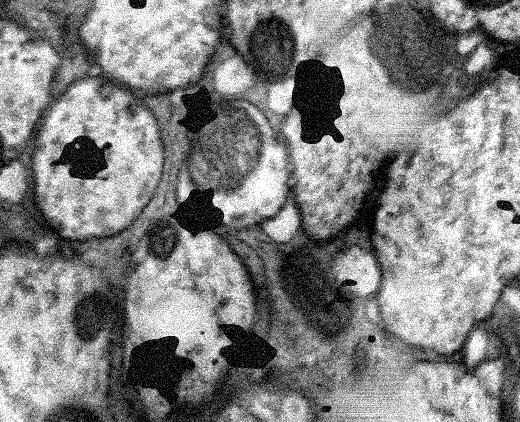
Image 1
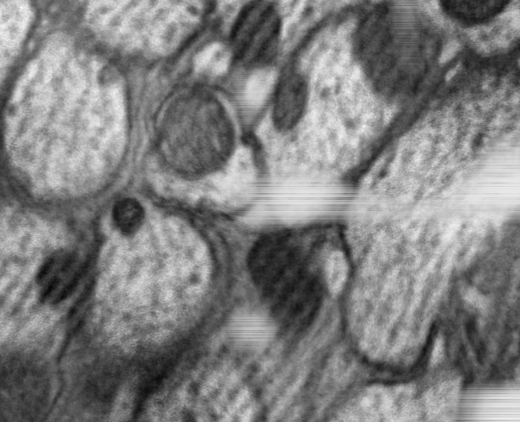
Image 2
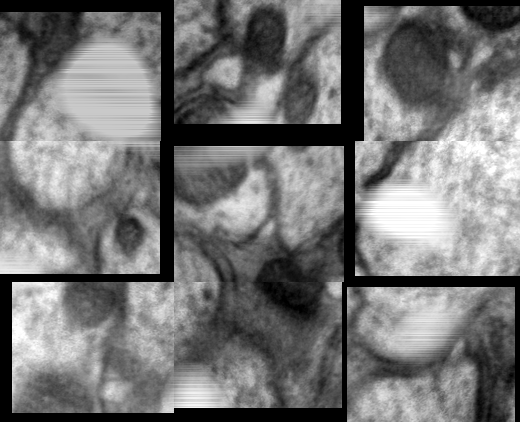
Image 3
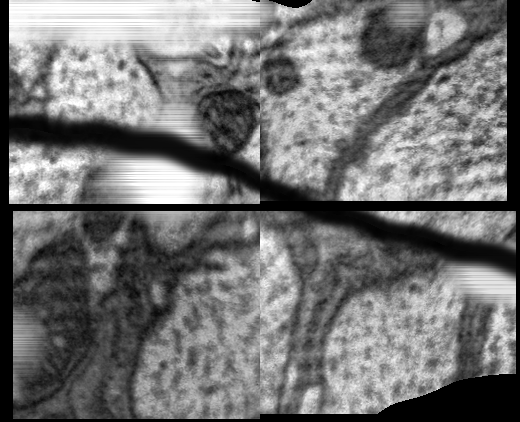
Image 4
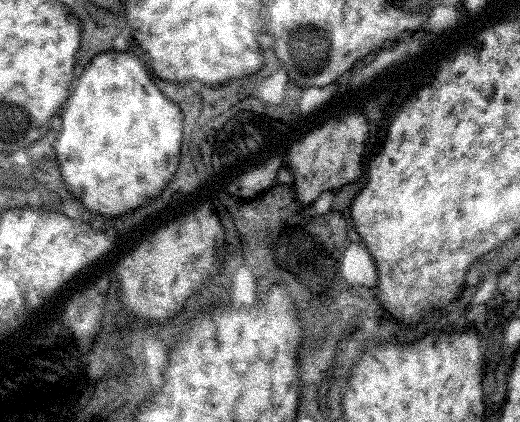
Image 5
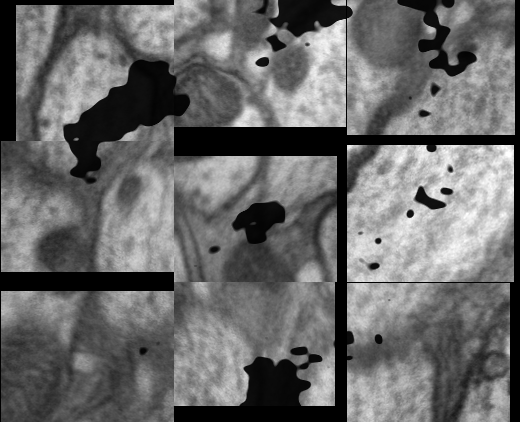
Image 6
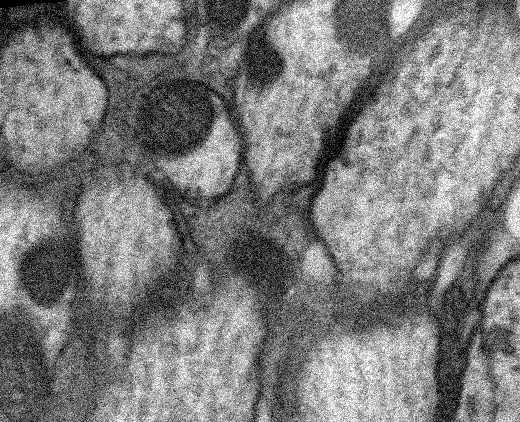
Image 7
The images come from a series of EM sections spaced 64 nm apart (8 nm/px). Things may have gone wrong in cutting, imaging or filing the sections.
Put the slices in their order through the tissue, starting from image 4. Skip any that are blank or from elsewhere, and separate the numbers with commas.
4, 7, 5, 6, 3, 2, 1

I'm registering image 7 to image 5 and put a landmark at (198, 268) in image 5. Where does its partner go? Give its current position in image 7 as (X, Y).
(157, 276)

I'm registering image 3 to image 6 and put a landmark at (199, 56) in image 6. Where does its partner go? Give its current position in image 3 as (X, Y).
(207, 84)

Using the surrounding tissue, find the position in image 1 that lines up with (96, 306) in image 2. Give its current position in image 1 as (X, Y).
(136, 335)

